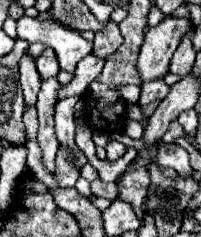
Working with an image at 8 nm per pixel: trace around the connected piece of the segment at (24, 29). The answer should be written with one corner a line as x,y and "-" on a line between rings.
21,17
17,21
17,37
29,41
29,44
45,43
53,47
61,69
69,73
73,73
75,65
91,53
91,41
52,20

